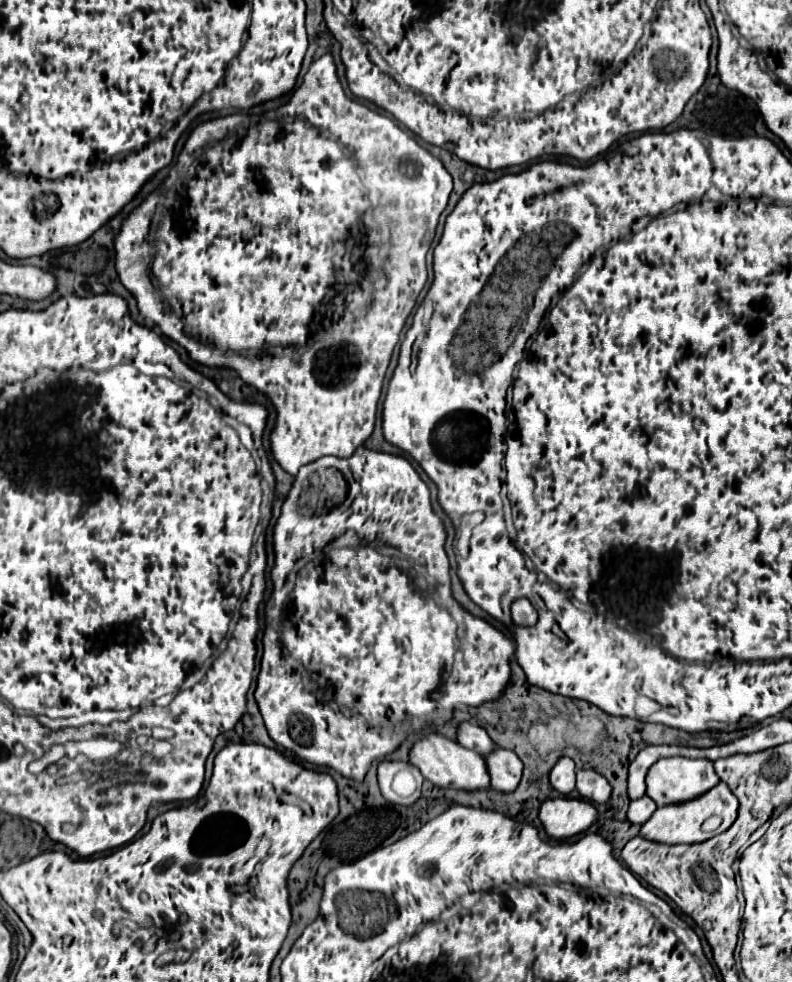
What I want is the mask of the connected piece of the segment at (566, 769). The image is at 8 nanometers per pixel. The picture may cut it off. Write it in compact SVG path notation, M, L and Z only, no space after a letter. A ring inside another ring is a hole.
M561 758L551 770L549 780L557 792L569 794L575 788L575 762L571 758Z

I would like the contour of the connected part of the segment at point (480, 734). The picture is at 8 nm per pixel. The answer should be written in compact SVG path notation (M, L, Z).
M469 722L459 726L459 744L477 752L483 758L497 748L497 744L489 738L489 734L481 726L473 726Z

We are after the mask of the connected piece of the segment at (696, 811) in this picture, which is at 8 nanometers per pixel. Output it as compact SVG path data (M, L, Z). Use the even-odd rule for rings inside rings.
M719 782L715 788L711 788L709 792L705 792L699 798L657 808L653 812L653 816L641 826L641 836L647 838L647 840L657 840L657 842L665 842L665 844L695 844L695 842L703 842L703 840L715 836L717 832L727 830L735 822L737 810L739 810L737 796L729 792L725 782ZM712 816L720 818L719 828L717 827L712 832L705 832L702 829L702 824Z

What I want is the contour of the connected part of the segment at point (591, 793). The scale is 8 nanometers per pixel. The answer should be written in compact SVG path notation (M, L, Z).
M579 770L577 772L577 790L585 800L607 802L611 796L611 784L605 776L595 770Z

